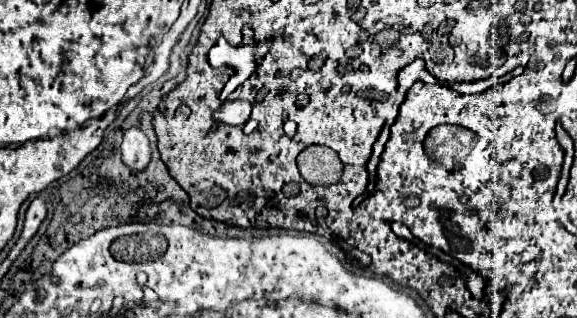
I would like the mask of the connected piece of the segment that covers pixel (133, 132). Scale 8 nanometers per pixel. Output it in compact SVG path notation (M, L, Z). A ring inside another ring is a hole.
M128 128L122 140L122 160L132 170L144 170L150 162L148 138L140 128Z

